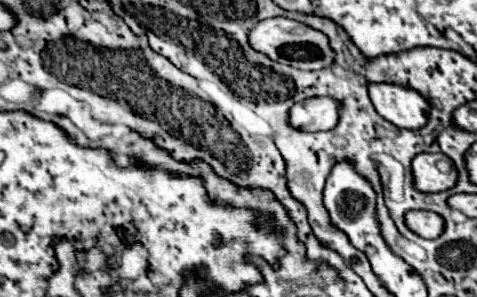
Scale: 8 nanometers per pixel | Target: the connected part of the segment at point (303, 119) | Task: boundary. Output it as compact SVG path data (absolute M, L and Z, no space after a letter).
M312 97L290 109L290 125L302 131L328 131L336 127L340 117L340 101L332 97Z

